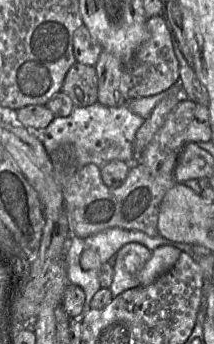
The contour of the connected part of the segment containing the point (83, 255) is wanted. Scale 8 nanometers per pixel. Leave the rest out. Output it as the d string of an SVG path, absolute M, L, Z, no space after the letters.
M117 227L105 229L85 238L77 236L71 236L69 238L64 252L64 265L67 271L67 276L71 284L80 286L85 293L83 311L79 316L74 317L73 319L82 322L85 315L90 311L90 303L93 296L102 288L99 282L101 266L115 256L124 245L132 242L140 243L150 251L154 251L160 246L167 245L167 241L165 241L165 238L162 236L150 237L141 231L130 231Z

